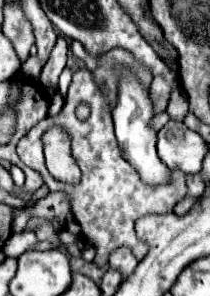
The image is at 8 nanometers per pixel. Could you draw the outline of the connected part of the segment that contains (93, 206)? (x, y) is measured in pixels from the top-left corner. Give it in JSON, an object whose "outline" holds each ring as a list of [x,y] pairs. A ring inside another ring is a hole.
{"outline":[[[80,69],[74,73],[72,83],[68,87],[68,95],[64,101],[62,111],[56,117],[46,117],[38,125],[34,125],[18,143],[18,157],[34,171],[38,171],[48,185],[50,193],[66,193],[68,203],[74,215],[74,221],[80,225],[80,235],[86,239],[96,249],[94,263],[96,265],[106,265],[110,261],[110,253],[116,251],[118,247],[128,247],[132,255],[142,261],[146,257],[146,243],[138,241],[136,231],[134,231],[134,221],[146,213],[172,213],[174,205],[182,201],[188,193],[186,187],[186,175],[182,171],[170,171],[170,181],[164,185],[148,185],[140,179],[138,171],[130,167],[130,163],[122,157],[122,151],[116,143],[114,135],[114,125],[110,119],[110,105],[106,95],[100,85],[96,85],[94,75],[88,69]],[[80,103],[90,105],[90,115],[88,119],[80,121],[76,117],[76,107]],[[52,125],[62,125],[68,129],[72,137],[72,157],[80,165],[82,171],[82,181],[78,185],[66,185],[48,173],[44,165],[44,151],[42,151],[42,133],[52,127]]]}

